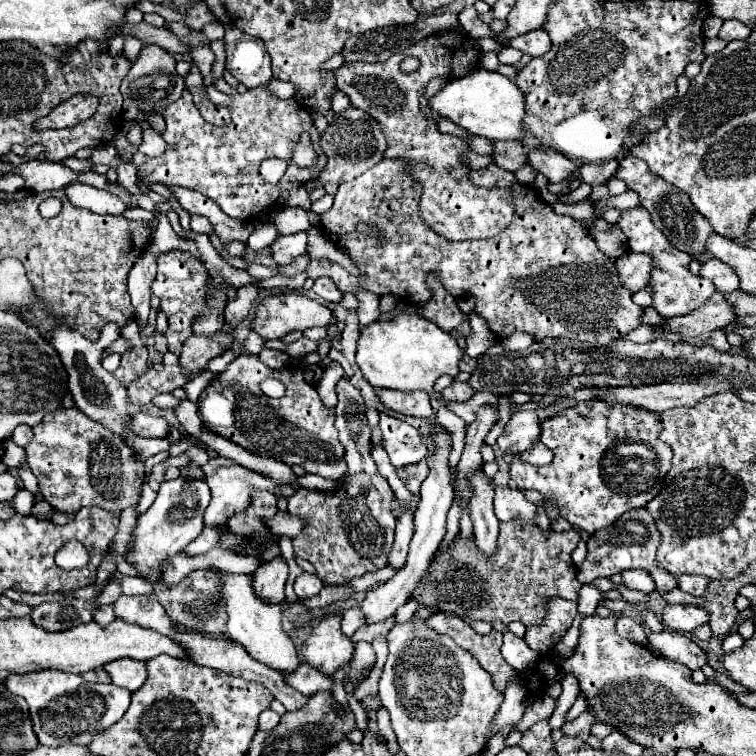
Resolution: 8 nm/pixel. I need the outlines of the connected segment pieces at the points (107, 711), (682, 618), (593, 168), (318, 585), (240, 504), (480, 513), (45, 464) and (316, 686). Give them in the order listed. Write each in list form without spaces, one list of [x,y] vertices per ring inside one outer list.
[[[39,670],[21,676],[9,676],[7,690],[25,698],[29,704],[29,716],[39,744],[89,744],[93,736],[111,728],[121,720],[129,708],[131,692],[117,686],[101,686],[99,682],[83,682],[79,674],[61,670]]]
[[[667,604],[661,612],[663,624],[673,632],[693,632],[697,626],[709,622],[709,614],[697,606]]]
[[[609,160],[605,164],[585,164],[579,168],[579,178],[585,184],[605,184],[617,170],[617,160]]]
[[[301,572],[301,574],[295,578],[295,594],[299,596],[299,600],[317,596],[321,588],[323,588],[323,582],[321,582],[319,576],[315,576],[315,574]]]
[[[221,456],[209,460],[203,466],[203,474],[205,474],[205,482],[211,488],[211,504],[203,514],[203,522],[207,526],[227,524],[227,518],[231,518],[237,512],[243,512],[247,508],[249,500],[251,500],[251,490],[253,488],[267,490],[267,492],[273,492],[273,494],[279,494],[279,490],[281,490],[281,486],[273,478],[269,478],[265,474],[259,474],[259,472],[253,472],[253,470],[249,470],[249,468],[229,460],[229,458],[221,458]]]
[[[483,470],[471,476],[473,496],[469,502],[473,526],[475,526],[475,544],[483,556],[491,556],[497,552],[497,534],[499,534],[499,520],[493,512],[493,484],[485,478]]]
[[[77,408],[51,412],[33,428],[33,434],[31,444],[25,448],[27,464],[39,480],[39,492],[55,510],[77,512],[83,506],[99,506],[121,512],[137,504],[145,468],[121,436],[111,434]]]
[[[299,664],[295,672],[283,674],[285,684],[293,686],[295,690],[301,690],[305,696],[317,692],[317,690],[331,690],[331,678],[321,674],[319,670],[311,668],[309,664]]]

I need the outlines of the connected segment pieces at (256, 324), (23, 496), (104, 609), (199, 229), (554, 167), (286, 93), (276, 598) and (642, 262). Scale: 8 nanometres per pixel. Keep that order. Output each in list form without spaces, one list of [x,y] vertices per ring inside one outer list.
[[[285,292],[261,300],[251,328],[261,338],[273,340],[273,338],[283,338],[293,330],[327,326],[329,320],[331,320],[331,310],[319,300],[307,298],[299,292]]]
[[[19,489],[12,501],[15,511],[25,516],[31,514],[35,504],[35,496],[26,489]]]
[[[105,604],[105,606],[99,606],[99,608],[95,608],[95,612],[93,612],[93,620],[95,622],[99,622],[101,626],[107,626],[109,622],[113,622],[117,616],[115,616],[115,612],[113,612],[113,606],[111,604]]]
[[[191,215],[191,230],[195,233],[205,233],[207,235],[213,233],[213,228],[206,217]]]
[[[537,148],[529,154],[529,164],[549,182],[561,182],[577,170],[577,164],[549,148]]]
[[[274,78],[268,82],[268,89],[281,99],[293,98],[297,92],[295,86],[290,82],[284,82]]]
[[[277,556],[275,560],[263,564],[253,574],[253,588],[255,594],[263,600],[269,600],[271,604],[283,602],[285,594],[285,582],[289,578],[289,566],[283,556]]]
[[[627,252],[621,258],[615,260],[617,268],[619,268],[619,276],[625,288],[629,288],[631,292],[641,290],[651,276],[651,268],[653,268],[653,258],[645,256],[645,254],[637,254],[637,252]]]

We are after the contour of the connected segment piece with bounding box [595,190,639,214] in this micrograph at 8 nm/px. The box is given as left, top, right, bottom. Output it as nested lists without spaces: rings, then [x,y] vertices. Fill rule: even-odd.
[[[623,192],[619,196],[615,196],[609,204],[597,204],[595,206],[595,214],[599,214],[599,210],[609,210],[609,208],[635,208],[639,206],[639,200],[637,200],[637,192]]]

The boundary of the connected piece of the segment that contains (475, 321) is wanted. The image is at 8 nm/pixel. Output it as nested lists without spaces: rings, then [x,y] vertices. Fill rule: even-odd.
[[[473,312],[471,314],[471,334],[467,336],[467,354],[477,358],[495,344],[497,340],[493,338],[493,332],[485,324],[485,320],[477,312]]]

